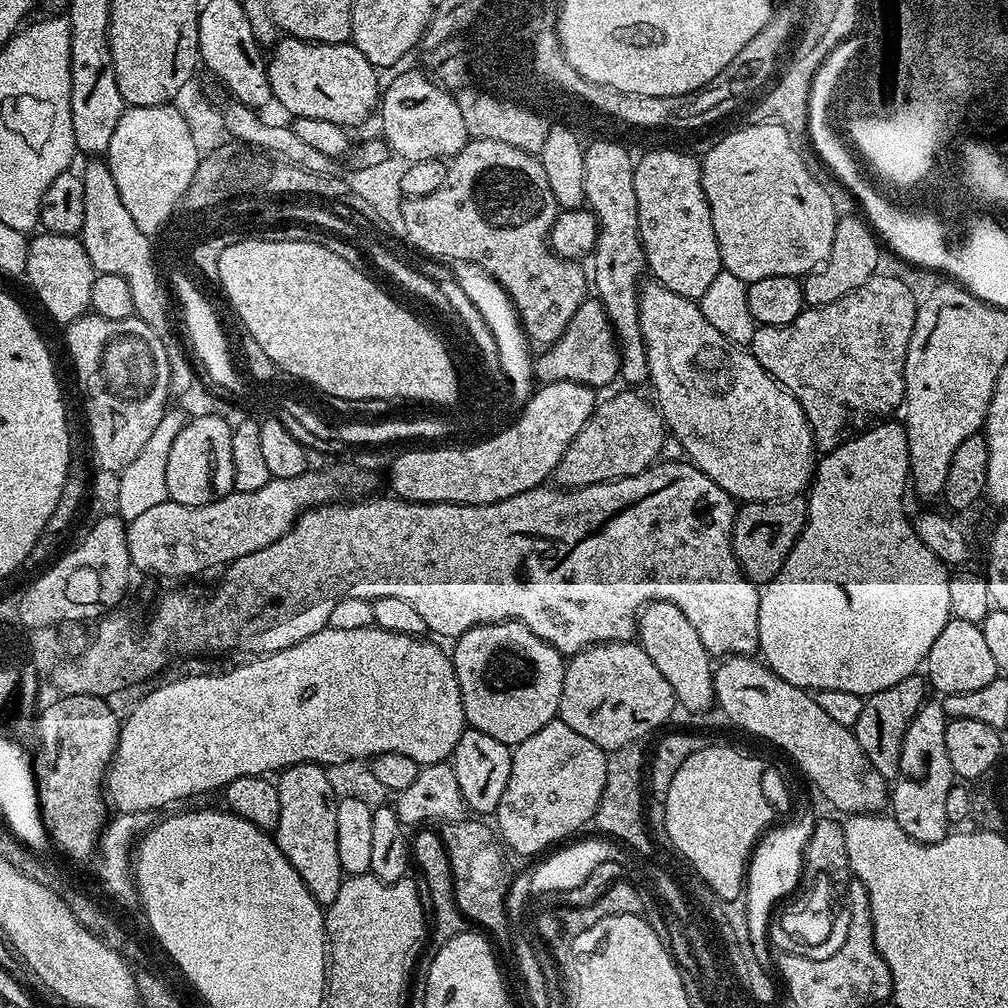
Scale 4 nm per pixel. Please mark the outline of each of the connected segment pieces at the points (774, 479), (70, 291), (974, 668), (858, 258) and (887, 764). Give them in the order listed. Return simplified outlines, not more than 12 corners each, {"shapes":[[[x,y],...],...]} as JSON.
{"shapes":[[[640,289],[650,384],[740,502],[811,485],[804,407],[699,303]],[[75,235],[28,241],[24,276],[61,326],[89,311],[98,273]],[[949,619],[926,661],[940,694],[998,678],[983,627]],[[867,219],[836,226],[832,255],[803,277],[804,303],[833,304],[877,275]],[[907,676],[865,699],[858,746],[892,782],[930,688]]]}

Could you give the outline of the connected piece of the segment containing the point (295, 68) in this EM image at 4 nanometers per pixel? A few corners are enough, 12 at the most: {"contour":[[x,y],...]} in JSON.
{"contour":[[277,39],[272,98],[295,118],[355,129],[378,70],[355,44]]}

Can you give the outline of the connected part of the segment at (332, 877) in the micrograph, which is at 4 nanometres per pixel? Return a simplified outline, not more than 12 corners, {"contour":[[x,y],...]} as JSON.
{"contour":[[325,765],[275,785],[276,844],[321,906],[346,874],[338,795]]}

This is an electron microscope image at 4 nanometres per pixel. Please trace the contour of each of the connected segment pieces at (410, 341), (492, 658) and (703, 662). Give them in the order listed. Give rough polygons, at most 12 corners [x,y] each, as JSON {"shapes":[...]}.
{"shapes":[[[242,240],[219,286],[328,396],[453,399],[447,346],[327,243]],[[521,620],[450,648],[467,727],[515,746],[557,719],[566,657]],[[653,600],[638,640],[681,709],[713,707],[714,660],[679,605]]]}

